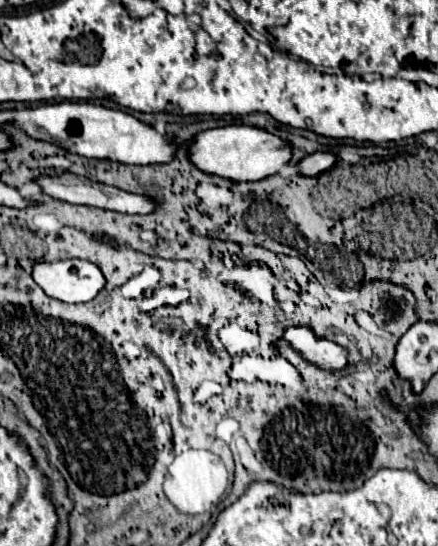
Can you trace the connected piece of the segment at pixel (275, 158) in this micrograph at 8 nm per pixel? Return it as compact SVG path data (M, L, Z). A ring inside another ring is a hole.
M228 125L208 129L196 137L196 145L190 153L192 163L212 175L220 175L232 181L260 181L268 175L278 173L292 159L292 145L264 129L250 125Z

